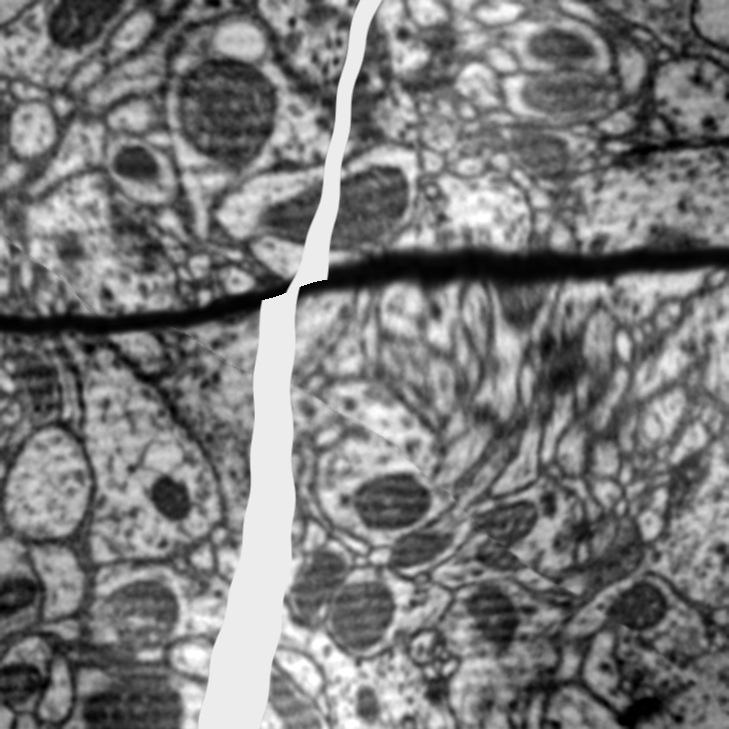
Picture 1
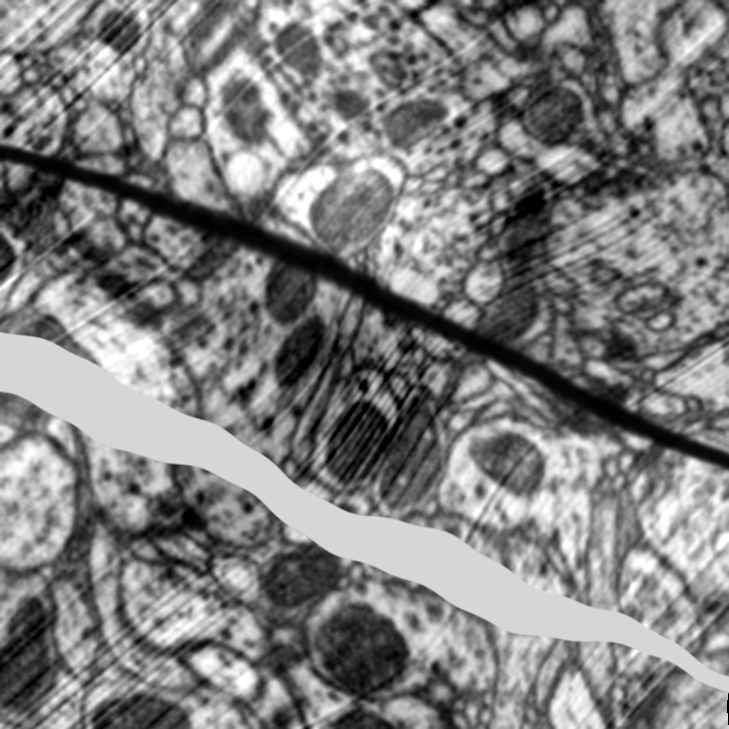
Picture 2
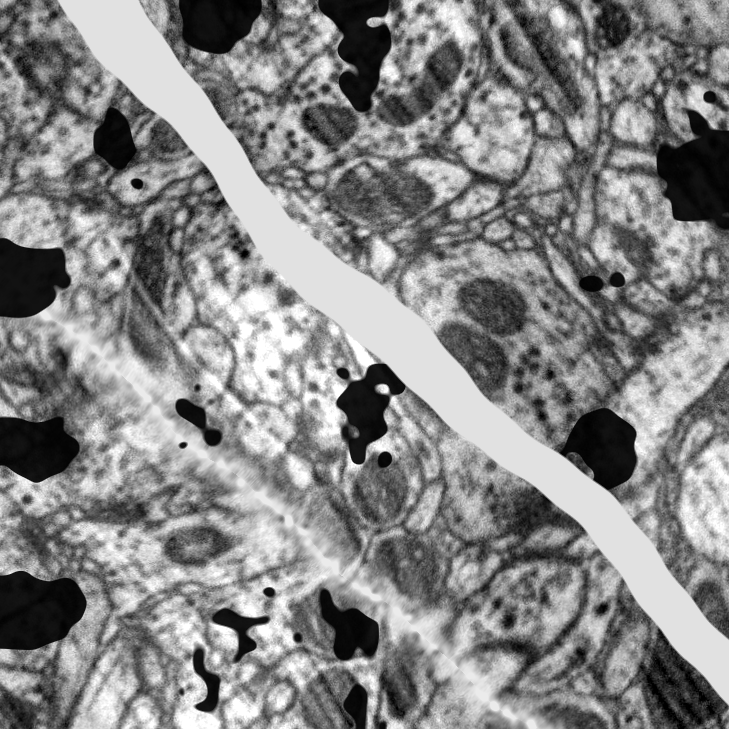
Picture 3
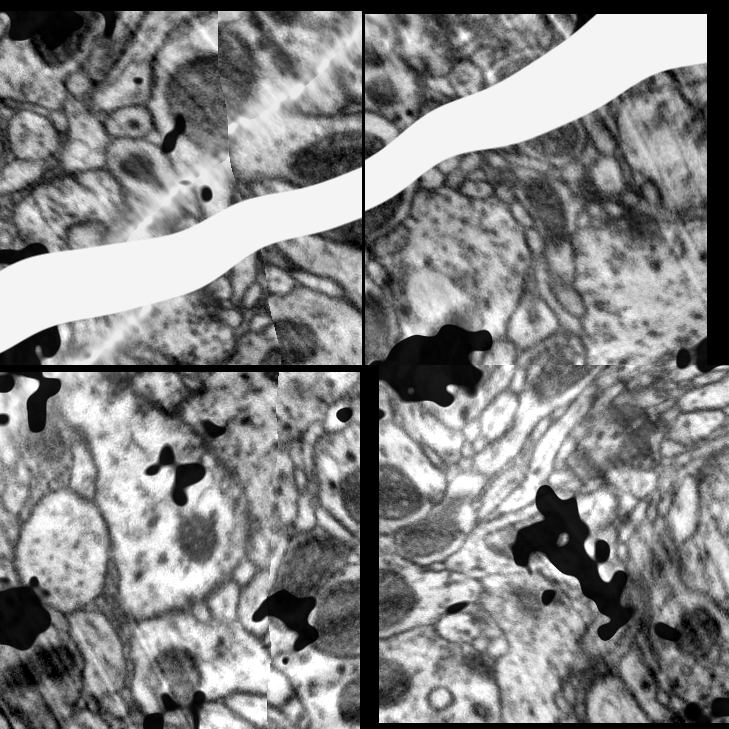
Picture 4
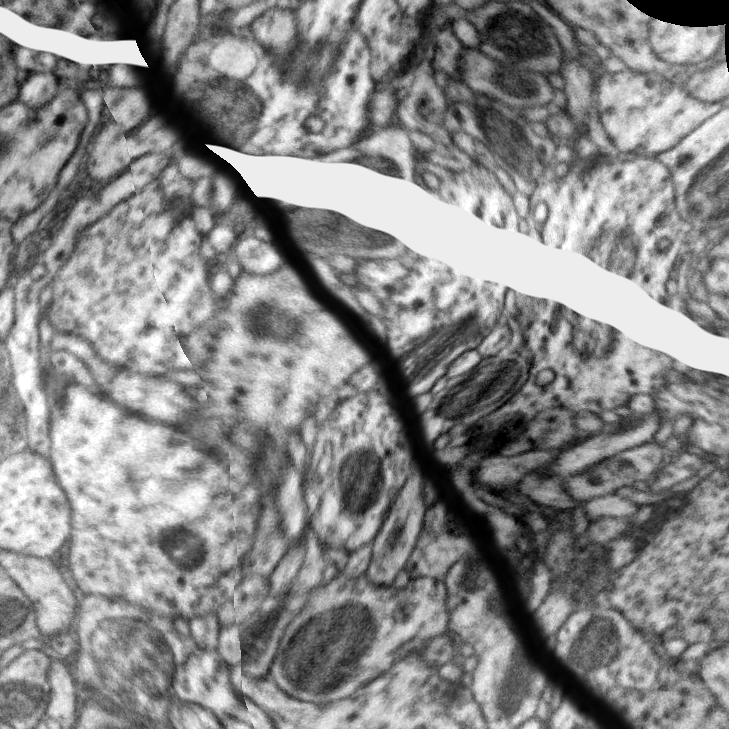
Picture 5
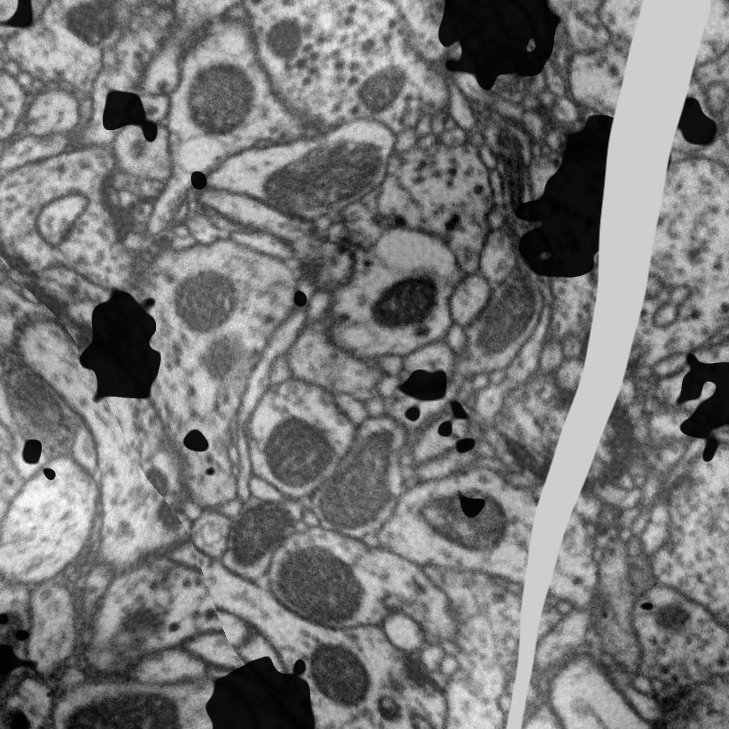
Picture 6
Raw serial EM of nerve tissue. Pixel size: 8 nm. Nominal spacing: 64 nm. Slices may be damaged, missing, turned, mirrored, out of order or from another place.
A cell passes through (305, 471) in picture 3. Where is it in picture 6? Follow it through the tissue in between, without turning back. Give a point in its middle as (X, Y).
(514, 311)

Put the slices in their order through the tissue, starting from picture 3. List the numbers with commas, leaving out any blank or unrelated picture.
3, 2, 6, 4, 1, 5

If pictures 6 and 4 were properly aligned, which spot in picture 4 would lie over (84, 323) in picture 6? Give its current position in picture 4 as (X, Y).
(149, 388)

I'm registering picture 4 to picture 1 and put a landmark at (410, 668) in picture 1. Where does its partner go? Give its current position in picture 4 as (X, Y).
(438, 643)

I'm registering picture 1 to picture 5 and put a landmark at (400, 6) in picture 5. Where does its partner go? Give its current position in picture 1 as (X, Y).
(411, 19)

